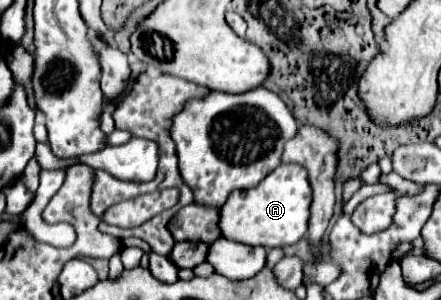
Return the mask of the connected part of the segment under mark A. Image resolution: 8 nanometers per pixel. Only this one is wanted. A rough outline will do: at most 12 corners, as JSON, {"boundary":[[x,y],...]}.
{"boundary":[[281,164],[221,206],[225,238],[291,246],[307,236],[311,184]]}

